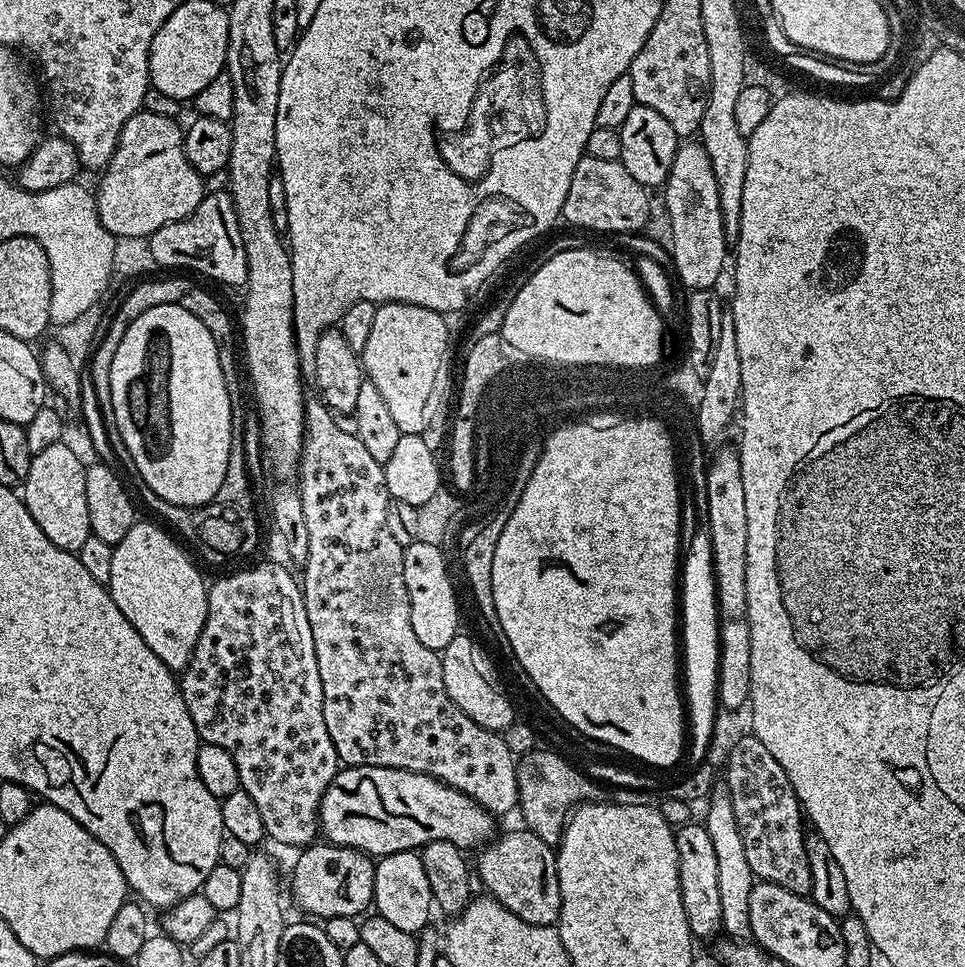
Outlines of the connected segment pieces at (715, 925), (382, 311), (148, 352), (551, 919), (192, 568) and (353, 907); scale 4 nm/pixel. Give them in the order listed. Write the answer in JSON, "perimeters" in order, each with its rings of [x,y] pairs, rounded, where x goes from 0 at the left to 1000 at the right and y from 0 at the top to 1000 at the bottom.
{"perimeters":[[[[714,850],[704,853],[699,861],[707,937],[711,937],[711,949],[715,953],[718,969],[722,973],[737,973],[747,963],[748,929],[744,925],[744,886],[740,883],[736,862],[732,862],[728,851]]],[[[395,314],[388,325],[388,338],[383,341],[383,350],[379,352],[379,358],[375,365],[375,375],[380,392],[385,393],[388,399],[392,399],[393,405],[396,406],[396,412],[400,415],[400,420],[404,423],[404,428],[408,431],[408,436],[412,436],[412,445],[420,451],[434,451],[442,448],[444,417],[448,414],[448,404],[452,401],[452,392],[456,389],[456,380],[459,378],[460,367],[464,364],[464,335],[459,331],[460,329],[457,324],[446,321],[441,316],[429,316],[428,314]]],[[[188,314],[176,316],[160,316],[151,321],[151,325],[143,325],[139,333],[127,347],[126,354],[122,354],[122,362],[118,366],[118,374],[114,378],[114,416],[118,416],[118,428],[116,434],[126,448],[126,457],[131,457],[131,465],[135,465],[136,483],[141,483],[143,491],[149,495],[148,504],[152,508],[166,512],[174,520],[183,521],[187,524],[209,524],[218,520],[230,502],[233,493],[235,475],[238,471],[238,432],[239,416],[238,407],[235,406],[234,393],[230,387],[230,378],[227,377],[227,364],[222,350],[218,347],[217,341],[196,321],[191,321]]],[[[538,858],[526,860],[523,865],[515,863],[509,871],[496,878],[497,890],[491,893],[492,901],[497,901],[497,910],[503,914],[505,926],[520,933],[528,945],[537,945],[541,953],[549,953],[553,958],[573,959],[579,952],[582,925],[578,920],[578,900],[576,899],[576,882],[573,874],[562,871],[552,860]]],[[[142,540],[135,544],[131,556],[118,565],[118,578],[114,589],[114,602],[110,606],[118,618],[118,627],[126,631],[131,643],[147,656],[147,664],[172,685],[179,693],[189,693],[197,685],[201,668],[213,647],[213,627],[216,626],[216,604],[203,583],[165,546],[162,542]]],[[[324,871],[308,885],[311,886],[303,898],[303,927],[313,942],[323,946],[320,948],[337,952],[347,947],[372,948],[382,942],[389,925],[390,895],[381,882],[349,873]]]]}

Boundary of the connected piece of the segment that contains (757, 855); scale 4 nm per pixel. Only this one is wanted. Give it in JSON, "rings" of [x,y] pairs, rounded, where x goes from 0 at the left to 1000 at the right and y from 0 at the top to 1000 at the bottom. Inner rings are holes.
{"rings":[[[774,759],[765,765],[756,778],[750,799],[754,809],[752,817],[780,905],[791,913],[808,915],[823,923],[838,926],[841,909],[833,875],[835,848],[829,827],[823,821],[818,797],[807,791],[802,780],[783,761]]]}

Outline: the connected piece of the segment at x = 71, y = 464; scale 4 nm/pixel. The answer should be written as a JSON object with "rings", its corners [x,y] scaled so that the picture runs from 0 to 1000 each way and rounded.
{"rings":[[[63,457],[56,461],[48,461],[48,465],[36,468],[31,478],[31,490],[27,490],[27,498],[23,503],[23,516],[25,522],[31,527],[31,536],[44,544],[44,552],[69,571],[82,572],[85,560],[93,553],[93,527],[89,527],[89,490],[88,477],[83,477],[83,472],[70,460]]]}

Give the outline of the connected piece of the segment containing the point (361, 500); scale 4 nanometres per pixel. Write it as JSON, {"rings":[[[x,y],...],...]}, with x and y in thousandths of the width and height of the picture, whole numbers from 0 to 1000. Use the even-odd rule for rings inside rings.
{"rings":[[[331,412],[320,413],[315,419],[315,460],[313,461],[313,469],[311,471],[311,479],[309,481],[309,493],[311,492],[311,501],[309,499],[309,508],[313,517],[313,528],[317,536],[317,545],[320,549],[320,573],[317,576],[317,581],[313,586],[313,611],[315,613],[315,626],[317,627],[317,639],[321,643],[321,656],[325,656],[325,680],[330,680],[330,701],[334,701],[334,739],[338,741],[338,756],[342,758],[342,767],[346,767],[346,776],[350,780],[353,791],[370,794],[371,792],[392,792],[393,794],[407,794],[408,796],[421,796],[422,798],[432,798],[433,800],[441,800],[450,804],[451,807],[456,807],[460,811],[466,812],[470,817],[475,817],[479,821],[483,821],[491,829],[495,829],[495,834],[499,834],[505,840],[510,841],[511,845],[518,846],[526,839],[534,837],[539,830],[537,825],[537,805],[535,804],[535,792],[537,789],[536,783],[532,782],[528,771],[524,771],[521,760],[516,757],[509,757],[499,751],[495,751],[495,747],[491,747],[491,743],[479,738],[479,734],[475,734],[475,730],[470,730],[470,726],[462,718],[462,705],[458,705],[458,685],[456,684],[456,675],[446,672],[441,668],[437,668],[437,664],[433,664],[433,659],[429,657],[429,646],[425,644],[425,614],[421,610],[421,594],[419,593],[419,568],[406,555],[404,547],[402,547],[400,527],[402,526],[402,504],[400,503],[400,490],[398,489],[398,481],[388,478],[379,461],[375,461],[375,457],[370,453],[368,446],[355,443],[351,438],[349,427],[345,426],[335,414]]]}

